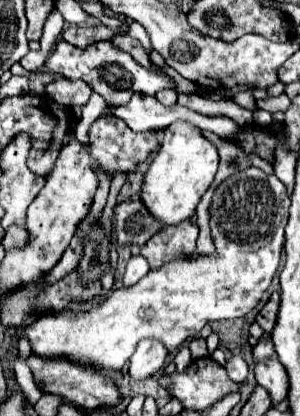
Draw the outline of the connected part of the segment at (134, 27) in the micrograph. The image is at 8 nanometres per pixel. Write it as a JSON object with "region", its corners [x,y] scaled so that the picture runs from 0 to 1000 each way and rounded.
{"region":[[[443,50],[430,60],[427,82],[443,91],[460,91],[460,96],[467,99],[470,108],[480,113],[490,127],[497,127],[500,120],[507,120],[500,91],[487,72],[467,55]]]}

